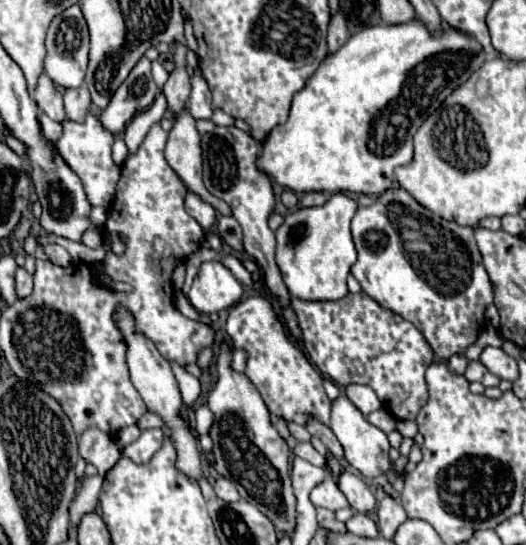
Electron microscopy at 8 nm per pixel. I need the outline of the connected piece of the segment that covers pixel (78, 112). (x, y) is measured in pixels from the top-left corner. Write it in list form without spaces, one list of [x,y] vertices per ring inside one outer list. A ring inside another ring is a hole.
[[[70,88],[64,92],[64,110],[66,110],[66,118],[72,122],[84,122],[88,108],[90,108],[90,96],[88,90],[82,88]]]

